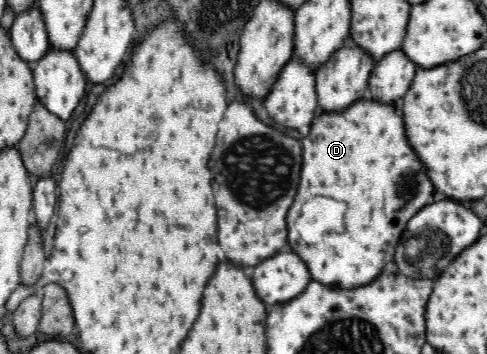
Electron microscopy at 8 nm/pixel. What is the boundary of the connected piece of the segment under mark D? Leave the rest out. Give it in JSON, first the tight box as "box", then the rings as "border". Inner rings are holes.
{"box":[286,100,434,292],"border":[[[360,100],[350,106],[348,112],[320,116],[318,122],[314,122],[310,136],[302,140],[302,150],[304,160],[300,186],[286,216],[288,242],[300,260],[308,266],[312,280],[324,286],[340,286],[339,292],[366,288],[384,273],[384,266],[388,262],[394,261],[396,242],[400,240],[396,236],[400,230],[404,232],[406,220],[410,220],[423,206],[434,202],[430,180],[422,174],[422,166],[418,166],[414,154],[410,154],[410,146],[406,146],[402,134],[402,118],[392,106]],[[318,196],[330,198],[328,204],[344,204],[340,206],[340,216],[314,216],[322,212],[312,210],[322,210],[322,204],[326,204]]]}

